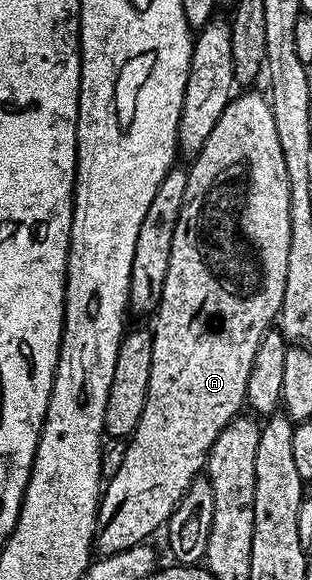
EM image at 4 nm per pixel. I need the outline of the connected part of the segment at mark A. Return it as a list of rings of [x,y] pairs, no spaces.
[[[244,91],[239,94],[243,96],[236,95],[228,102],[225,114],[221,114],[221,118],[217,118],[217,126],[213,126],[213,134],[205,138],[205,146],[201,146],[199,153],[190,161],[185,202],[181,206],[181,218],[177,218],[177,230],[173,230],[173,250],[169,250],[169,274],[165,274],[165,290],[153,316],[153,366],[149,370],[145,410],[141,414],[141,422],[137,422],[137,430],[129,437],[125,462],[121,462],[117,474],[113,474],[106,481],[99,502],[99,521],[95,527],[93,545],[99,556],[112,556],[121,550],[129,550],[133,546],[150,541],[150,536],[166,525],[177,502],[181,502],[185,490],[189,490],[196,476],[206,469],[207,455],[213,442],[217,442],[217,434],[221,434],[228,422],[240,415],[247,399],[247,383],[249,370],[253,370],[253,354],[257,354],[261,338],[266,332],[272,331],[281,310],[281,302],[285,298],[285,270],[289,267],[289,173],[285,171],[285,154],[281,154],[281,141],[277,138],[277,125],[273,123],[270,99],[264,93],[262,96],[255,91]]]

